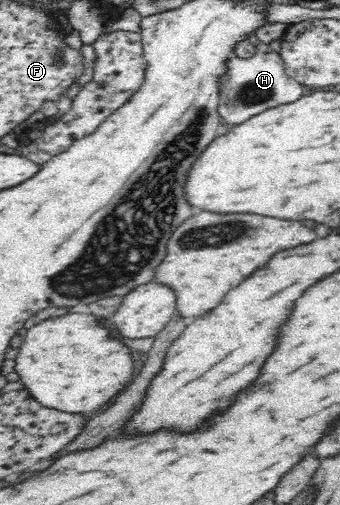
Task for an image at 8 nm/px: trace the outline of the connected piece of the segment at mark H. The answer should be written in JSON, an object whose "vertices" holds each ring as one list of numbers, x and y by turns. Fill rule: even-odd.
{"vertices":[[263,43,254,47,254,54,249,58,233,56,224,62,226,70,217,80,219,116,229,124,243,124,251,116,257,116,279,104,286,105,289,102,295,102,305,94,306,87,286,73,283,59,279,53,273,52,271,46]]}

